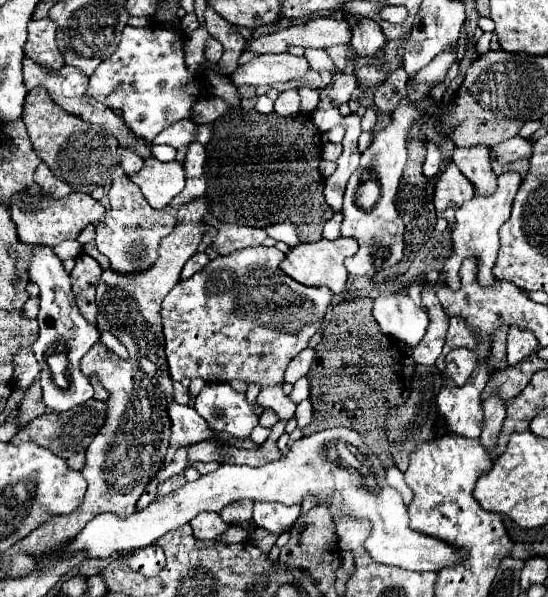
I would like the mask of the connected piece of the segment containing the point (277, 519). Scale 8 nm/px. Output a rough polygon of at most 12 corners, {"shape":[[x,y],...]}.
{"shape":[[256,502],[254,524],[268,532],[288,530],[300,506]]}

